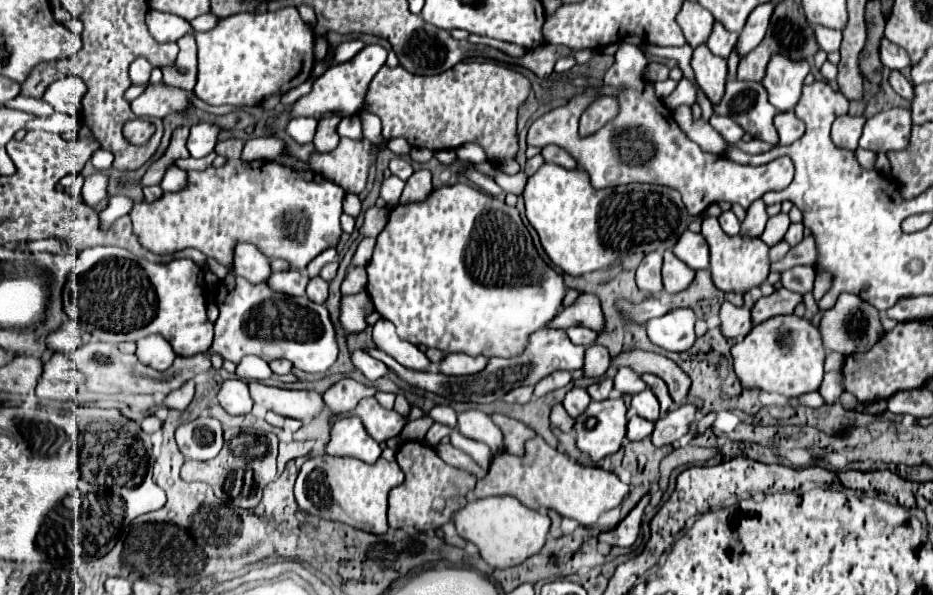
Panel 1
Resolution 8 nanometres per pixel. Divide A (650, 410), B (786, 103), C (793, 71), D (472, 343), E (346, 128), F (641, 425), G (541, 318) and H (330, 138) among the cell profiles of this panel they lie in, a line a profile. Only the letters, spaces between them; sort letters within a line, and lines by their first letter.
A
B C
D G
E
F
H

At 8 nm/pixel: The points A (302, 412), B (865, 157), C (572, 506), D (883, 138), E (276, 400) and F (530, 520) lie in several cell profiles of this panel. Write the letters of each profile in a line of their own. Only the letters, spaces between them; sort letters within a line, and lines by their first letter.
A E
B
C
D
F

